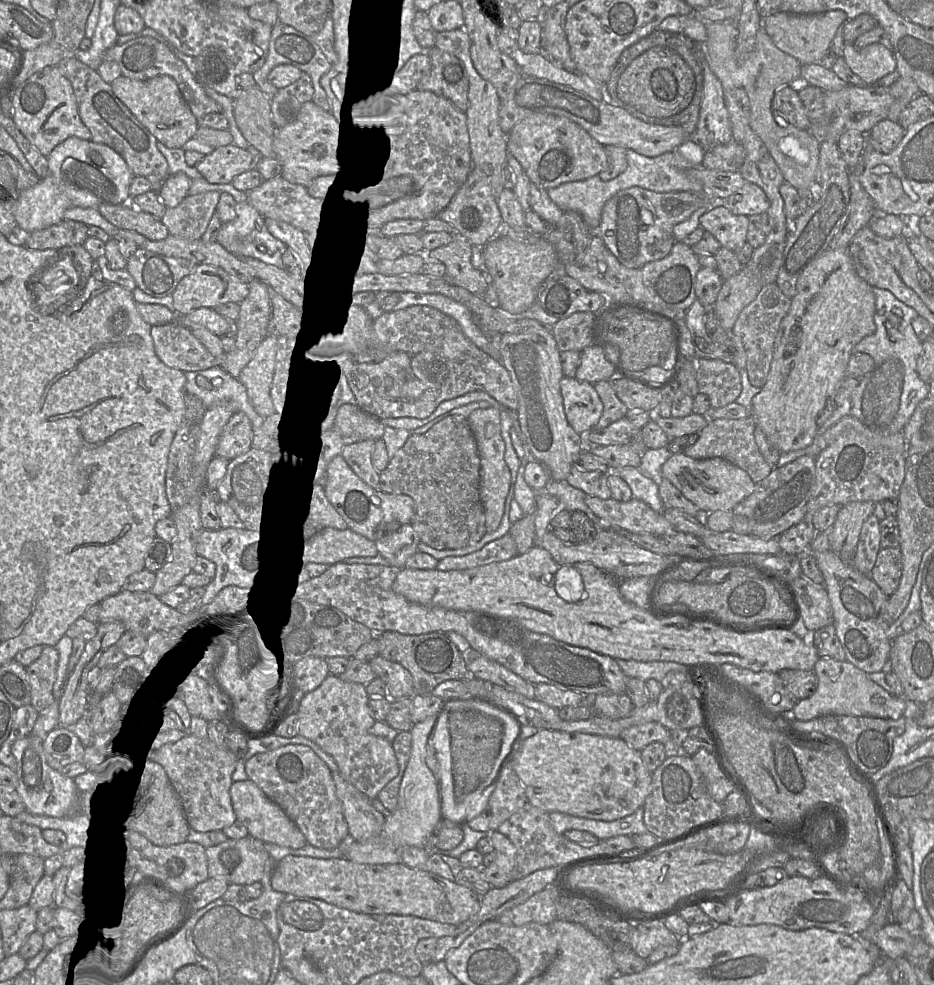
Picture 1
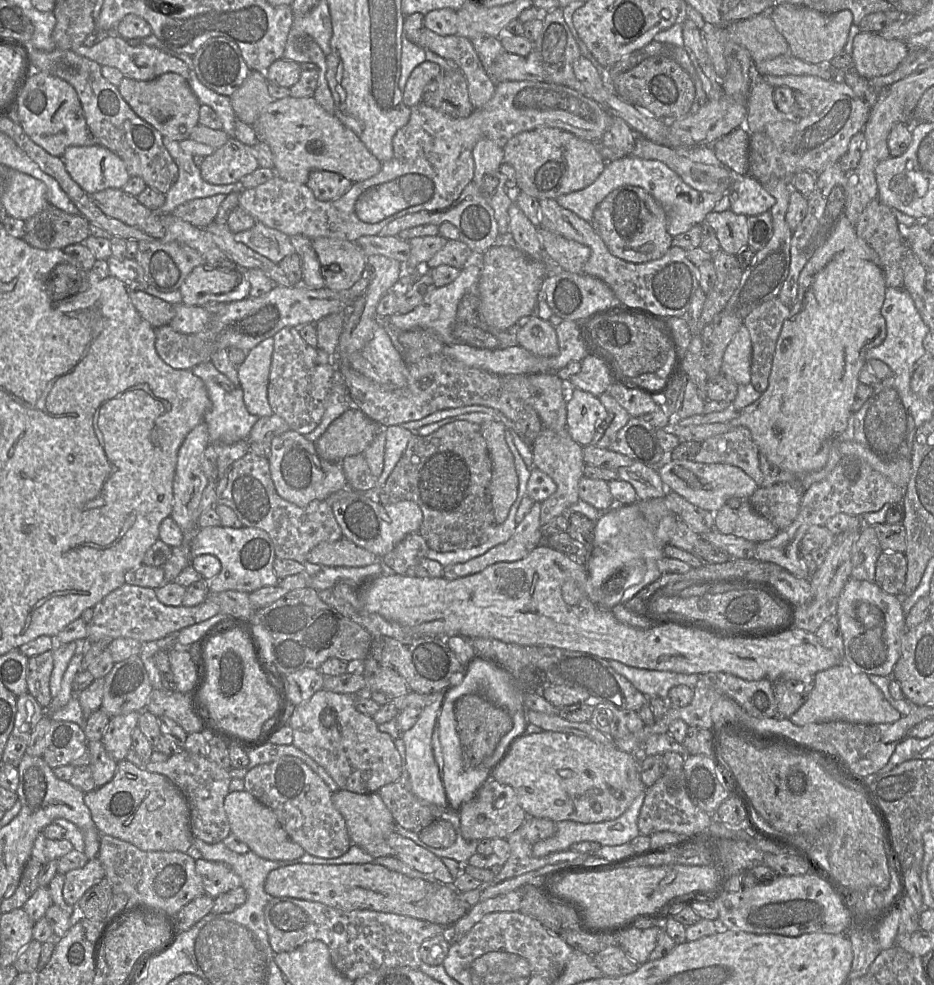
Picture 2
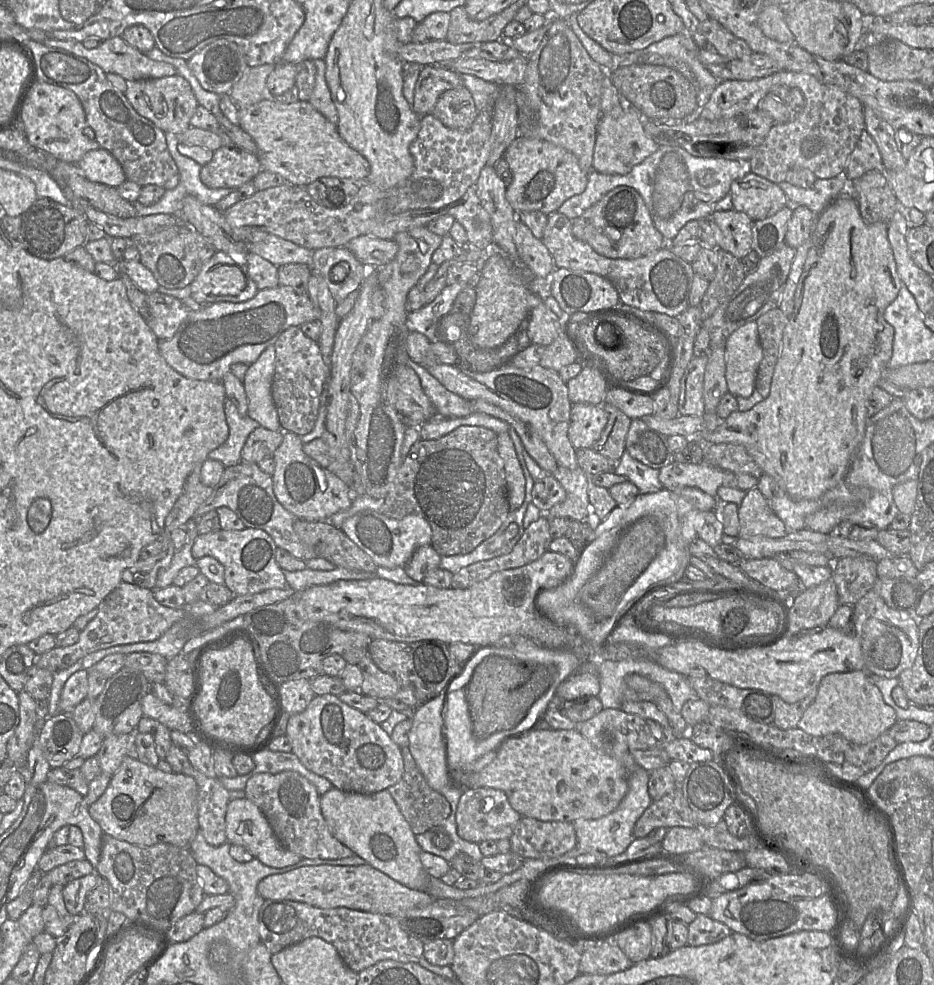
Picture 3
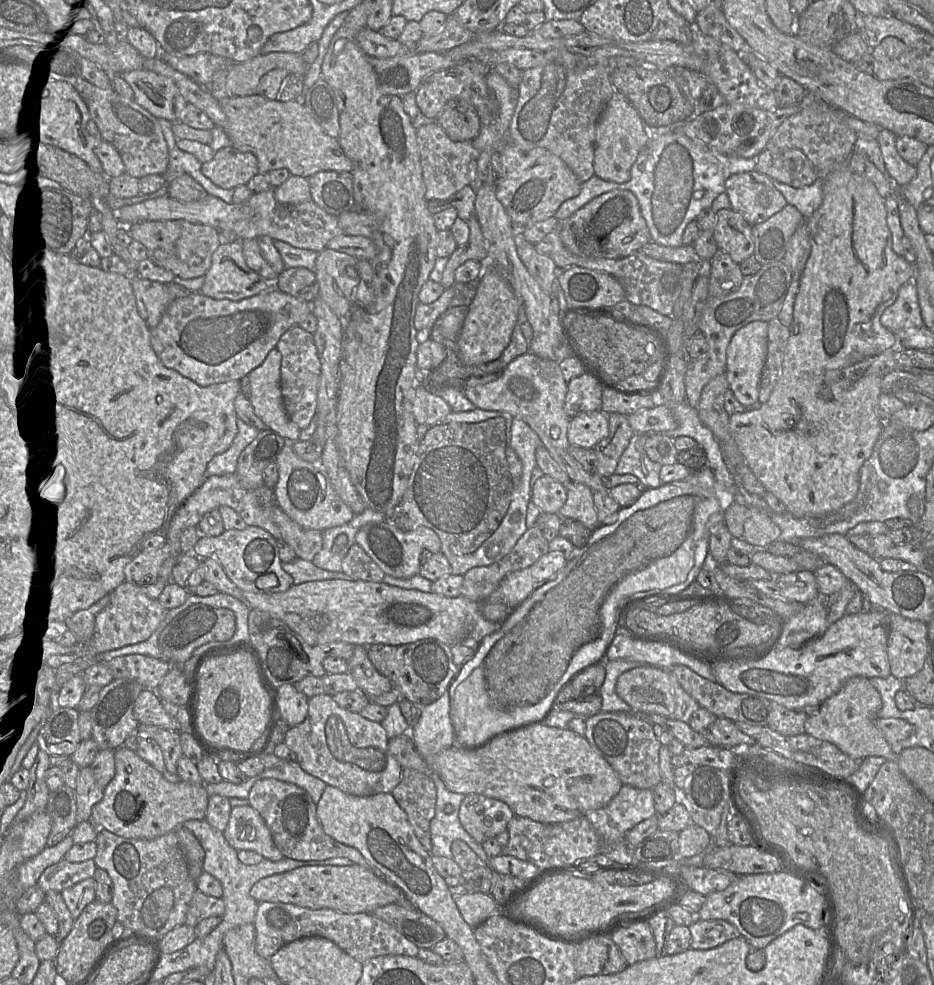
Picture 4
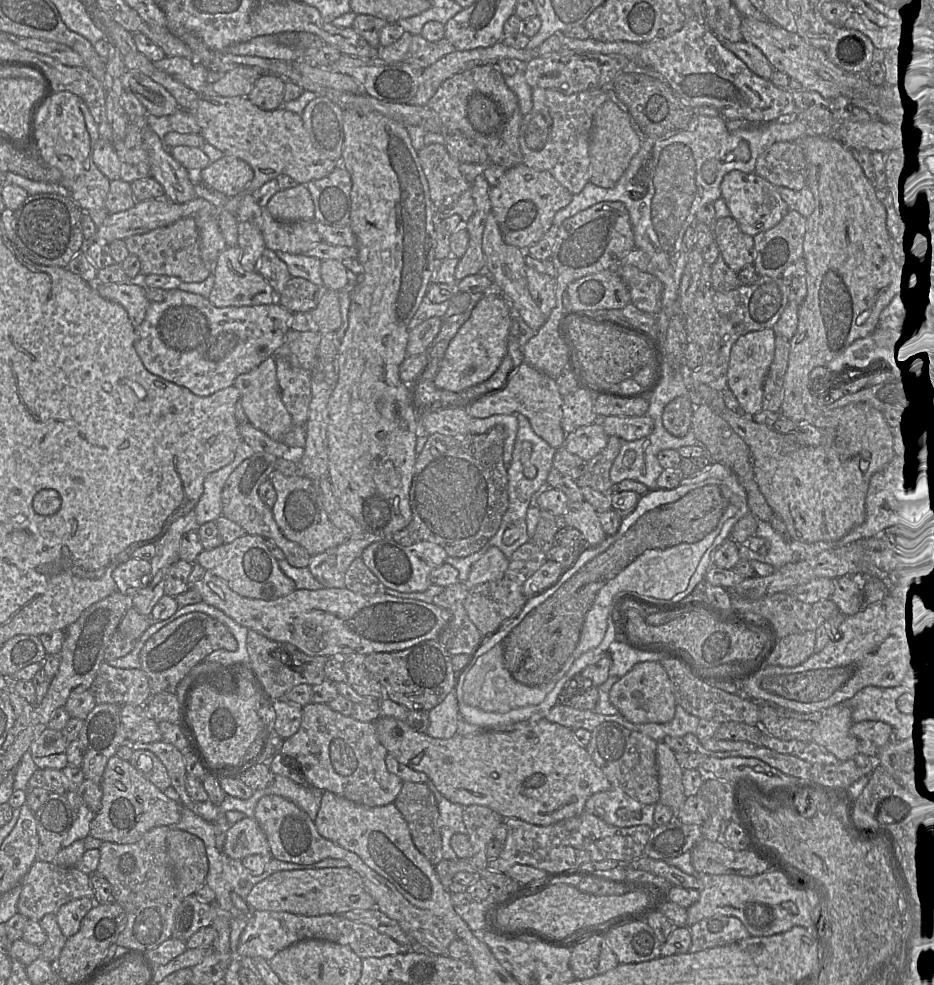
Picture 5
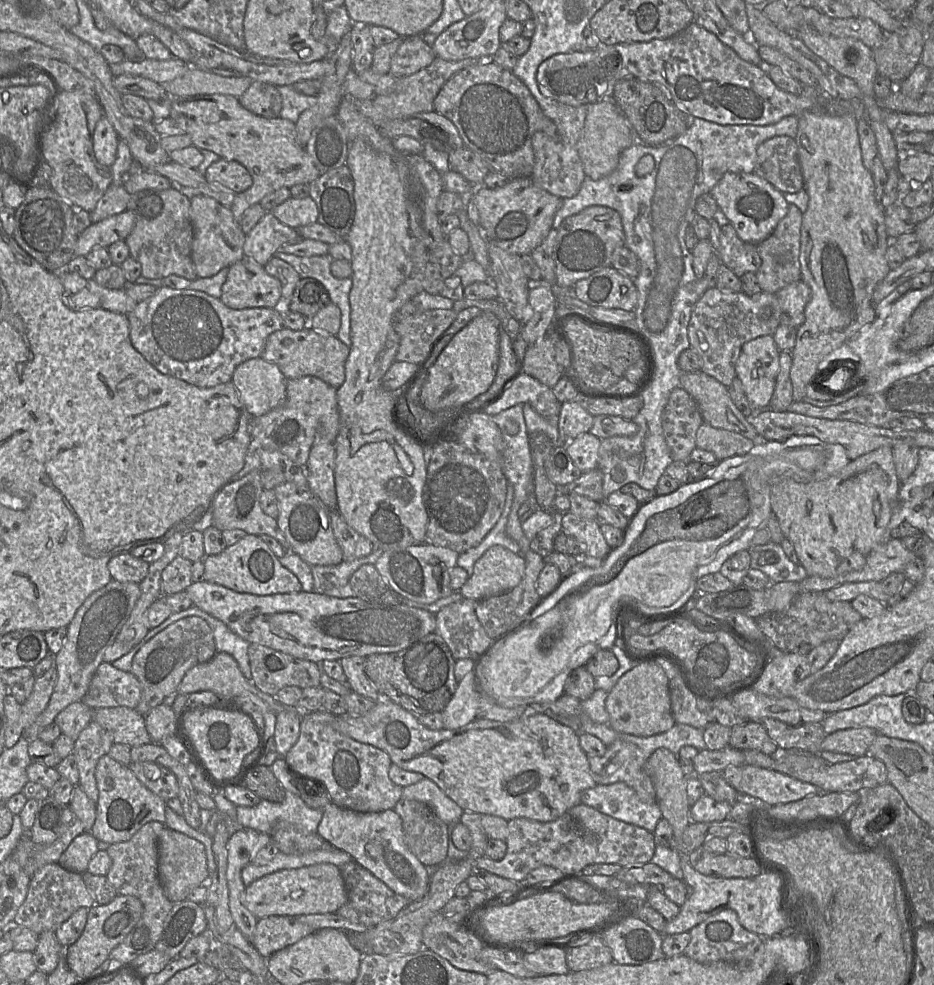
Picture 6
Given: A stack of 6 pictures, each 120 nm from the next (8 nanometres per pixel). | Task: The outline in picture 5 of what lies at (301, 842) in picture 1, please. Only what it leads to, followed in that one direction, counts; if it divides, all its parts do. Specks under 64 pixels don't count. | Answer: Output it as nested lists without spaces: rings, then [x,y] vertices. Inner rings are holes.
[[[245,816],[230,826],[226,835],[224,853],[232,859],[241,861],[254,854],[270,854],[266,835],[255,818]]]

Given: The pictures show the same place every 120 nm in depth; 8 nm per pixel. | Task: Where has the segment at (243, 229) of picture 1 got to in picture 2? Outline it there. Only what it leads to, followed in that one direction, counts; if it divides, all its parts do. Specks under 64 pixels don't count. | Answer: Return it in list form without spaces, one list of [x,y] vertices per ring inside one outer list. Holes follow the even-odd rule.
[[[259,222],[249,230],[235,233],[234,239],[276,264],[296,253],[289,236]]]

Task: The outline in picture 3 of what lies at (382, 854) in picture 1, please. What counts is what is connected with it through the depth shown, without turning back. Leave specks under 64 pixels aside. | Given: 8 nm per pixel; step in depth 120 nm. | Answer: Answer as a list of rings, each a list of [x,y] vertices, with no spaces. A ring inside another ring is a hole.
[[[447,689],[425,704],[419,704],[412,712],[412,727],[409,732],[409,751],[427,784],[435,791],[441,792],[451,784],[447,766],[446,739],[443,734],[443,721],[447,709]]]

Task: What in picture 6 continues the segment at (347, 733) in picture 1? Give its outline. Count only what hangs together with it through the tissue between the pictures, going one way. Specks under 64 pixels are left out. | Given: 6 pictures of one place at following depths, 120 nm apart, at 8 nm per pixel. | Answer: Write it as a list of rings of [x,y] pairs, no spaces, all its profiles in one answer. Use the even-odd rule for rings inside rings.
[[[325,710],[302,714],[299,738],[284,757],[291,773],[303,775],[301,778],[305,782],[323,784],[331,802],[339,807],[356,812],[394,809],[401,799],[403,787],[389,778],[388,771],[392,764],[389,755],[336,731],[331,726],[334,718],[334,714]]]

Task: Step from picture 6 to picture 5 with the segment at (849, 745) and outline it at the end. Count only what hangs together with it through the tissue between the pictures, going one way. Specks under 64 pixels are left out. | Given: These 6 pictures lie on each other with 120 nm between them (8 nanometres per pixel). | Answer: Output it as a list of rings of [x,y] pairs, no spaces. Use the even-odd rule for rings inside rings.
[[[881,721],[855,723],[850,732],[858,741],[858,752],[869,757],[875,757],[892,738],[892,727]]]

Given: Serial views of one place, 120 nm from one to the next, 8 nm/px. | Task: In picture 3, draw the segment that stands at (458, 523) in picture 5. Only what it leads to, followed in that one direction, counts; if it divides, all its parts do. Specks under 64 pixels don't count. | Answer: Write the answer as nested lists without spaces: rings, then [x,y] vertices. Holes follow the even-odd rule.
[[[463,425],[437,439],[419,439],[403,458],[393,487],[384,498],[381,513],[392,519],[402,519],[409,514],[423,517],[432,530],[431,545],[441,556],[470,553],[499,529],[510,511],[497,436],[486,427]]]

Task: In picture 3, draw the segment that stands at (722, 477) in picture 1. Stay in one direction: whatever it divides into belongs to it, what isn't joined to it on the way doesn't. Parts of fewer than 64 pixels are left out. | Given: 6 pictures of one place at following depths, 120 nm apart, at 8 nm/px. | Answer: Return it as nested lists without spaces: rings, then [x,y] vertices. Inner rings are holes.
[[[675,460],[659,469],[659,481],[664,488],[694,487],[713,497],[717,497],[721,486],[747,492],[758,483],[758,479],[749,474],[734,474],[707,463],[687,464]]]

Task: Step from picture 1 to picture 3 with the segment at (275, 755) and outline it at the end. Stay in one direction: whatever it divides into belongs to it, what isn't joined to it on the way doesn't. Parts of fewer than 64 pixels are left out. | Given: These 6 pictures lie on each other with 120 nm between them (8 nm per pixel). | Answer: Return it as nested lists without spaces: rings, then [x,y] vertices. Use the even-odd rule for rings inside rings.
[[[297,772],[255,774],[247,781],[245,795],[262,811],[287,850],[305,859],[342,859],[354,855],[331,834],[321,812],[321,796],[315,786]]]

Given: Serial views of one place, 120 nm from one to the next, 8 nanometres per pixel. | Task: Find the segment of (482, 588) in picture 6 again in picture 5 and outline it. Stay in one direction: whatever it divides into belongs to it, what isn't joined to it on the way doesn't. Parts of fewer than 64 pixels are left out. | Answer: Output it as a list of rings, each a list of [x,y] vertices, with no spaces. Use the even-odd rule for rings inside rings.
[[[492,546],[472,565],[464,584],[471,589],[486,582],[499,580],[504,576],[508,565],[509,559],[498,547]]]

